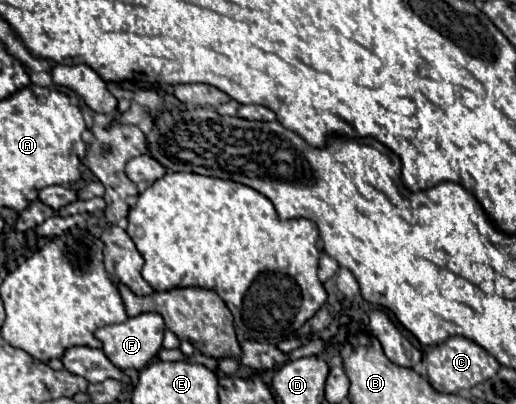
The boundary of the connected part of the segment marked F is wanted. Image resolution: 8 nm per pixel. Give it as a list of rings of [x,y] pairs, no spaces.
[[[146,312],[134,318],[128,318],[122,324],[110,324],[104,328],[98,328],[94,332],[94,336],[102,342],[102,352],[108,356],[108,360],[120,368],[120,370],[128,370],[128,368],[144,368],[150,360],[156,358],[156,352],[162,348],[162,338],[164,338],[164,320],[160,314],[156,312]]]

